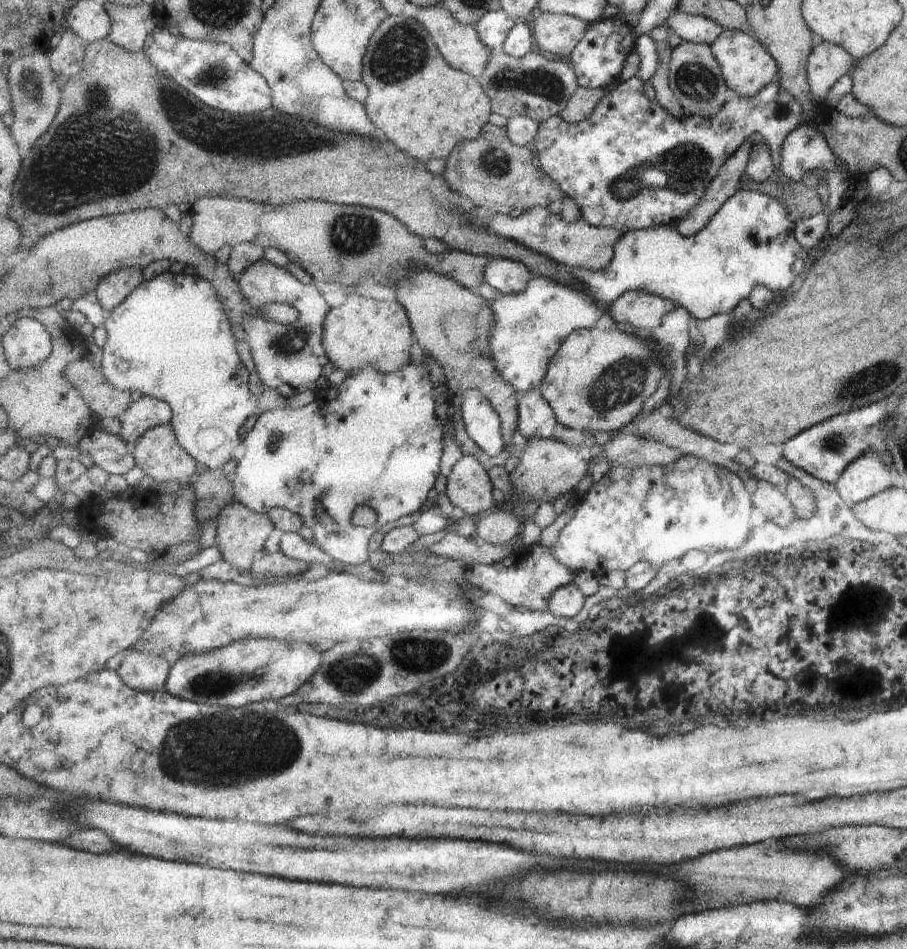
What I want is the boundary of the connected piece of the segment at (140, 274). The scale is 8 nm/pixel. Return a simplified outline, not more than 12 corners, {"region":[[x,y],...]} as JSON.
{"region":[[119,270],[95,294],[106,311],[115,311],[144,284],[144,270]]}

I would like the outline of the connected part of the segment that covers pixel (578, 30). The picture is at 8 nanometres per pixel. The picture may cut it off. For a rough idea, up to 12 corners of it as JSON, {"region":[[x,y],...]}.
{"region":[[542,13],[534,38],[542,52],[575,56],[590,24]]}

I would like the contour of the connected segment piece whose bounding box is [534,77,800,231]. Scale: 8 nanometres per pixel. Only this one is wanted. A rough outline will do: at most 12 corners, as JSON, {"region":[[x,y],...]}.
{"region":[[631,78],[540,124],[541,169],[593,227],[676,227],[759,128],[778,82],[672,116]]}

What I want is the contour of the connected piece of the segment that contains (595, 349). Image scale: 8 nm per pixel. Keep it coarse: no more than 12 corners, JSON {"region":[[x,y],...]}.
{"region":[[584,329],[540,392],[561,425],[619,433],[664,375],[635,330]]}

